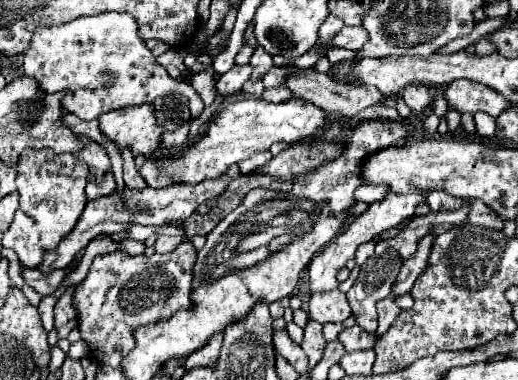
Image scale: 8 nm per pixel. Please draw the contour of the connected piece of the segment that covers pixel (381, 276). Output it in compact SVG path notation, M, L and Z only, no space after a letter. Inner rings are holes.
M467 205L461 207L461 211L453 211L453 213L429 213L425 217L413 217L411 223L395 237L391 239L383 239L377 243L375 247L375 253L361 265L361 273L355 281L355 285L347 291L347 299L349 299L349 305L357 317L357 325L363 327L367 333L375 335L377 337L377 309L375 309L375 303L379 299L385 299L389 293L391 293L391 285L397 277L397 271L401 269L401 263L405 259L409 259L415 249L417 249L417 241L429 233L429 227L431 225L437 225L437 223L443 223L443 225L455 225L455 223L463 223L467 219Z

